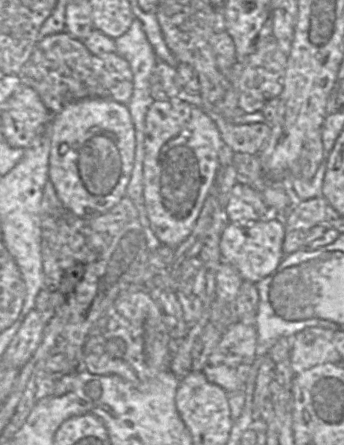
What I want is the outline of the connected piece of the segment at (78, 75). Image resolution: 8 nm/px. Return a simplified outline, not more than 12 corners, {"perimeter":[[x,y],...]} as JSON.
{"perimeter":[[68,32],[39,39],[18,77],[52,114],[127,105],[133,74]]}

